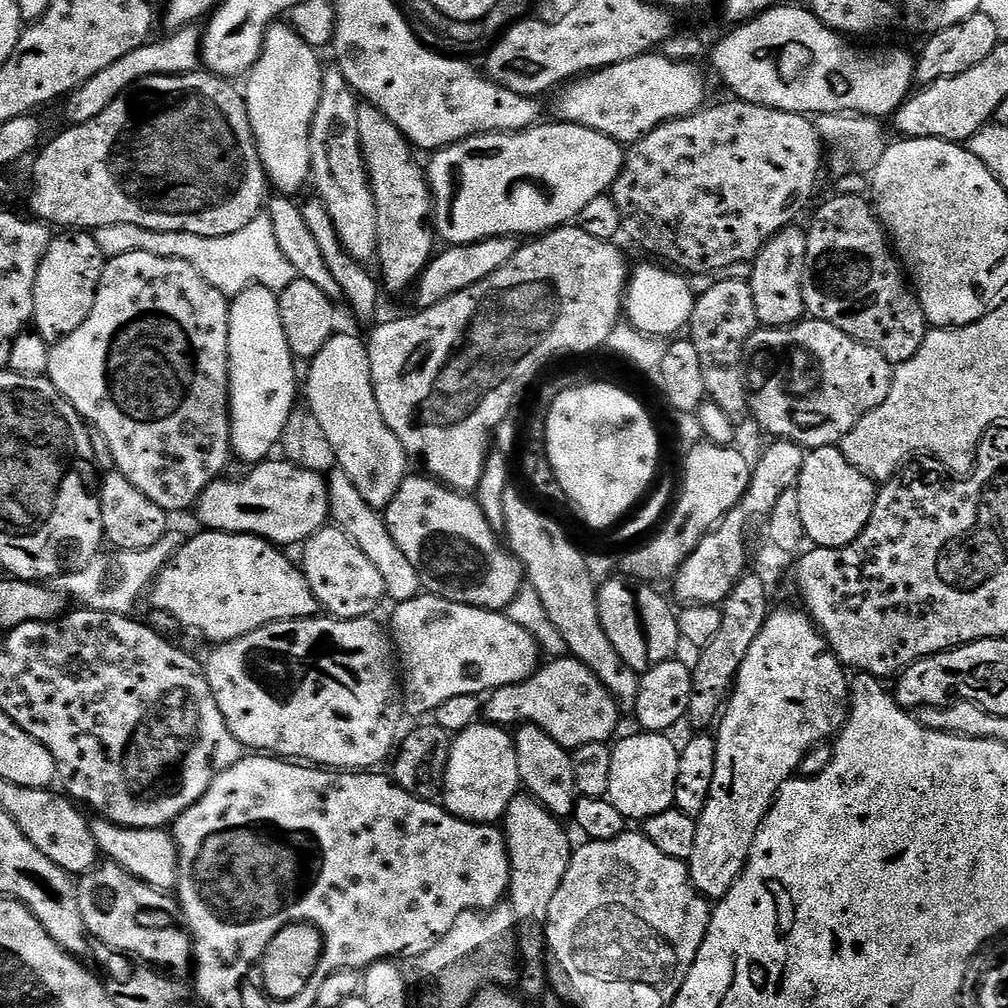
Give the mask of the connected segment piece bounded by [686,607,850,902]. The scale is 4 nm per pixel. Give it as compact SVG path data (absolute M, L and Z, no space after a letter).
M799 607L796 608L769 611L767 622L762 626L758 638L754 638L754 646L746 650L746 658L738 670L735 685L718 720L720 733L714 736L714 778L706 806L696 820L694 854L690 854L686 861L693 886L701 896L712 902L722 899L743 874L756 835L760 833L760 827L764 825L780 787L793 779L809 750L831 741L848 723L849 673L832 653L823 632L816 627L811 616Z

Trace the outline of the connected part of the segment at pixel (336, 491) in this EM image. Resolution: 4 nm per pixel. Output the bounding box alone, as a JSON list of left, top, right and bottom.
[326,470,422,604]

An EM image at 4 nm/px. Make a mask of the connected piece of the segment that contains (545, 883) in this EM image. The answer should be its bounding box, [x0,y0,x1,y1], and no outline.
[502,794,574,997]

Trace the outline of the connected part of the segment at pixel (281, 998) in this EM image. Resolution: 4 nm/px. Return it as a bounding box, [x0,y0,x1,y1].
[264,917,328,1004]

